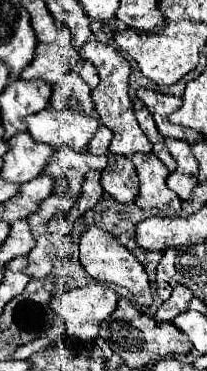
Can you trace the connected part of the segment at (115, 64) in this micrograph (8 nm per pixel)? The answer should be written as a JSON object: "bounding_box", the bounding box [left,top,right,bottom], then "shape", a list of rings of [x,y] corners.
{"bounding_box":[80,39,152,155],"shape":[[[96,39],[88,41],[82,49],[80,49],[80,57],[84,61],[90,61],[96,69],[98,69],[98,77],[100,77],[100,85],[92,91],[92,99],[94,99],[94,109],[100,115],[102,123],[114,133],[112,141],[110,141],[110,153],[114,155],[134,155],[134,153],[152,153],[152,145],[148,141],[148,137],[142,133],[134,111],[132,111],[132,101],[128,97],[128,75],[130,75],[130,65],[128,61],[110,45],[104,45]]]}

